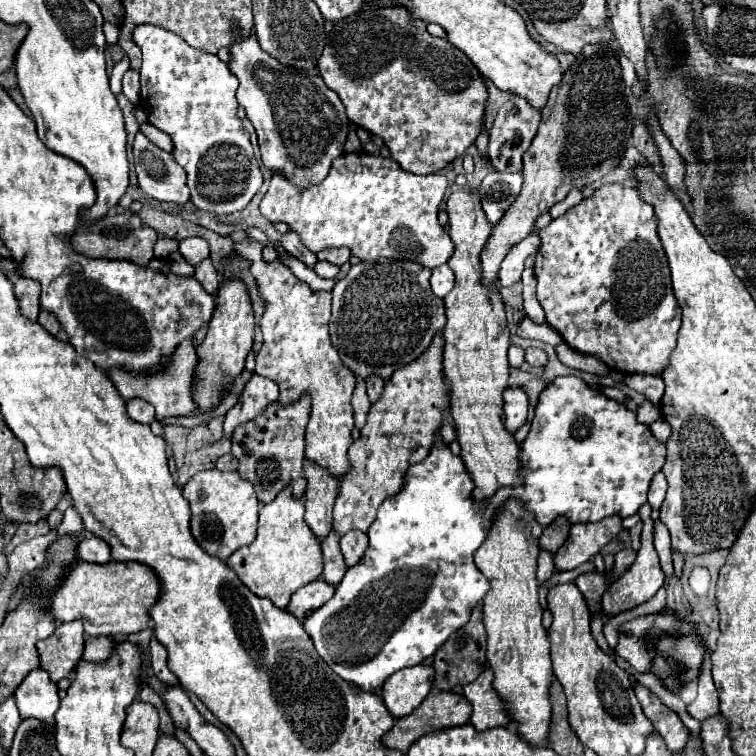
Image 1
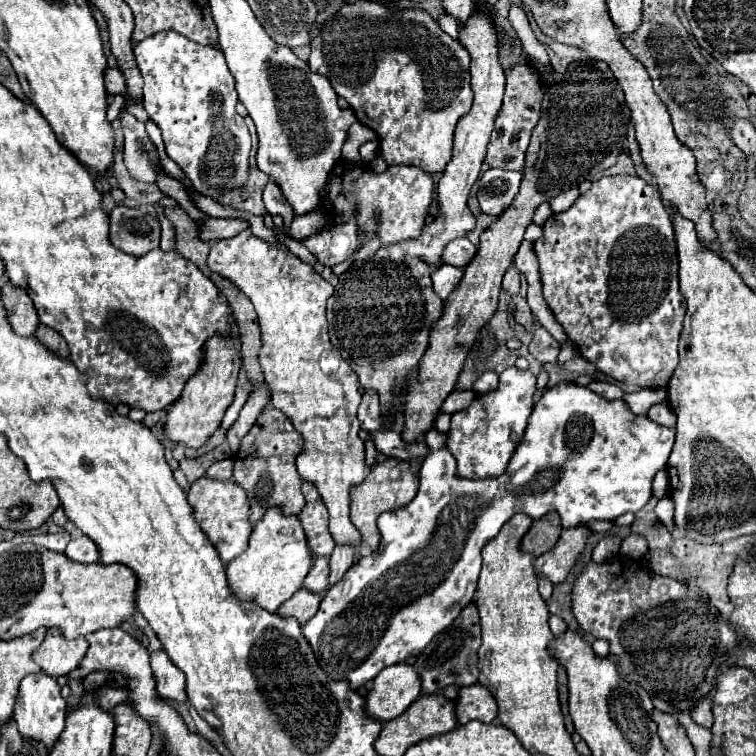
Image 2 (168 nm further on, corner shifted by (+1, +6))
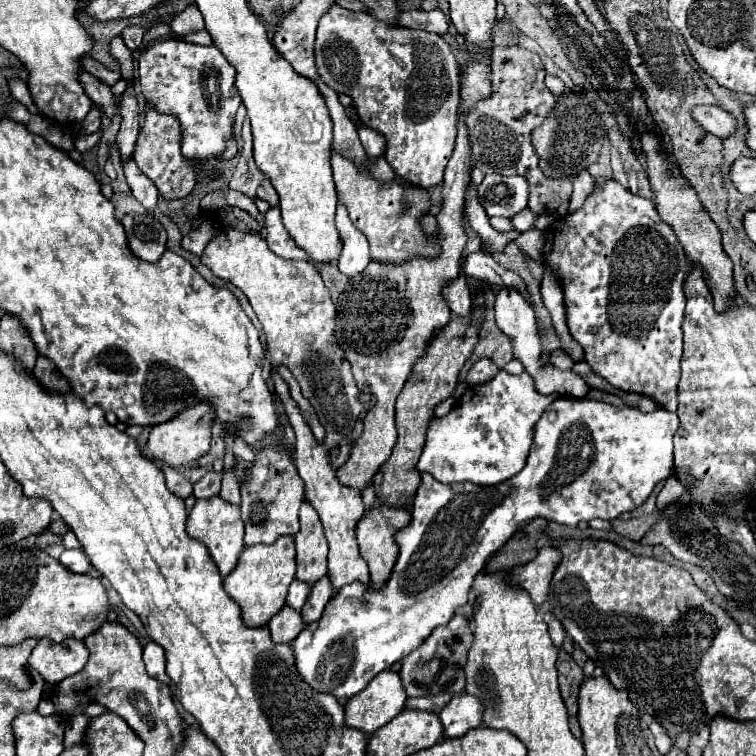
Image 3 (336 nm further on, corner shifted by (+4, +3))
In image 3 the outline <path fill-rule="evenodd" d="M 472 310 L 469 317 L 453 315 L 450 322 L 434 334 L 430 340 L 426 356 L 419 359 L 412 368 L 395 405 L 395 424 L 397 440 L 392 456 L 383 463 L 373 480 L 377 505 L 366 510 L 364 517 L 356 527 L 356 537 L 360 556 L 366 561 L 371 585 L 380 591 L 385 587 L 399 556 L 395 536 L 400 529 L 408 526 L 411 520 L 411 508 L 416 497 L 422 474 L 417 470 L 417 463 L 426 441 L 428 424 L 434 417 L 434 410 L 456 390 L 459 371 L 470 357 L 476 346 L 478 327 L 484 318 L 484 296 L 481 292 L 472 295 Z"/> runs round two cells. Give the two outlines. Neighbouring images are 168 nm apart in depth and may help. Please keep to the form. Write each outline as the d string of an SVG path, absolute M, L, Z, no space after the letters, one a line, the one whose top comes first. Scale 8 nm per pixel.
M475 292L472 295L472 303L469 317L453 315L450 322L434 334L426 356L414 364L411 375L398 395L395 405L396 444L394 444L392 456L383 463L373 480L373 488L379 504L405 508L411 512L416 492L422 483L422 474L417 470L417 463L426 441L428 424L434 417L434 410L438 404L453 396L459 371L462 370L478 341L478 327L485 312L483 294Z
M377 503L375 507L366 510L364 517L356 527L356 537L359 546L360 556L366 561L371 585L380 591L385 587L393 567L399 556L395 536L400 529L408 526L411 520L411 512L405 508L387 506Z

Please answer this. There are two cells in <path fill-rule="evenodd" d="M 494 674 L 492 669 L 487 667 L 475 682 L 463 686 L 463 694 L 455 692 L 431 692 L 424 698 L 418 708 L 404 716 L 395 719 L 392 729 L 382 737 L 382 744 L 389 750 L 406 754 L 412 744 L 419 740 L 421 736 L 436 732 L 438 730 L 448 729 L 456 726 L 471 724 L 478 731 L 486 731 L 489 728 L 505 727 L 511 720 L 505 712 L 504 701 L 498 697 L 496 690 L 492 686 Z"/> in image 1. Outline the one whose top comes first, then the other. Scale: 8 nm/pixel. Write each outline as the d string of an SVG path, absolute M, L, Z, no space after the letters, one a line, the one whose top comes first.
M487 667L475 682L463 686L463 694L472 706L469 724L478 731L505 727L511 720L505 712L504 701L492 686L494 674Z
M431 692L424 698L418 708L404 716L403 718L395 719L392 729L382 737L382 744L389 750L406 754L412 744L419 740L421 736L436 732L438 730L448 729L456 726L464 726L470 721L472 715L472 706L466 700L466 697L455 692Z

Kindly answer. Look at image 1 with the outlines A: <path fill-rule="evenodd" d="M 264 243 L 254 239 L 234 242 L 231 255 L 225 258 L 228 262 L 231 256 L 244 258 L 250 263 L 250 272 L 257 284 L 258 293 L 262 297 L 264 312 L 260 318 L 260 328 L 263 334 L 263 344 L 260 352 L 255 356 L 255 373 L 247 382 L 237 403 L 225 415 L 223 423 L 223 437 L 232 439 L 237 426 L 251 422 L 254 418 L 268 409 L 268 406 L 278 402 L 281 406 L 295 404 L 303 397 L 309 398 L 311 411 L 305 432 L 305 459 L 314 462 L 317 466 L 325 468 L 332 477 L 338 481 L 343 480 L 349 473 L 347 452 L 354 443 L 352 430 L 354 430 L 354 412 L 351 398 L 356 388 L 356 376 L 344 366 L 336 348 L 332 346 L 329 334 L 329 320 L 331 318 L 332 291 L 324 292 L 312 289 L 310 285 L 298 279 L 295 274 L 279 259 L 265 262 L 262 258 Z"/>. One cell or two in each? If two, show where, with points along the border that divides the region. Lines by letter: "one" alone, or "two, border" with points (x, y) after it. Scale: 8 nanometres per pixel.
A: two, border (254, 373), (269, 378), (277, 386), (277, 401)

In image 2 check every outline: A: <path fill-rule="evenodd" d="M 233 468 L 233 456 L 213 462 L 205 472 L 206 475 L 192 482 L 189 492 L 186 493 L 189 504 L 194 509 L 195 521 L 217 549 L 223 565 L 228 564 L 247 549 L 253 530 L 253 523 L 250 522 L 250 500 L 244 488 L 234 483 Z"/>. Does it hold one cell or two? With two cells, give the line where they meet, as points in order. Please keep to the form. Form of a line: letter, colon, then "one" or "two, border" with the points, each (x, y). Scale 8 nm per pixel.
A: two, border (205, 475), (219, 479), (231, 479)

